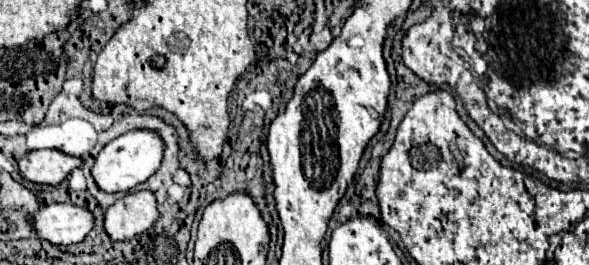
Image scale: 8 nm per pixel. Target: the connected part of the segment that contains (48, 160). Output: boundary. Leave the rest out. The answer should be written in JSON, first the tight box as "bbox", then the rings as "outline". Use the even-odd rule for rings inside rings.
{"bbox":[18,149,82,185],"outline":[[[38,149],[38,151],[28,151],[18,165],[26,179],[34,183],[58,185],[66,179],[66,175],[72,169],[82,165],[82,159],[62,153],[58,149]]]}

